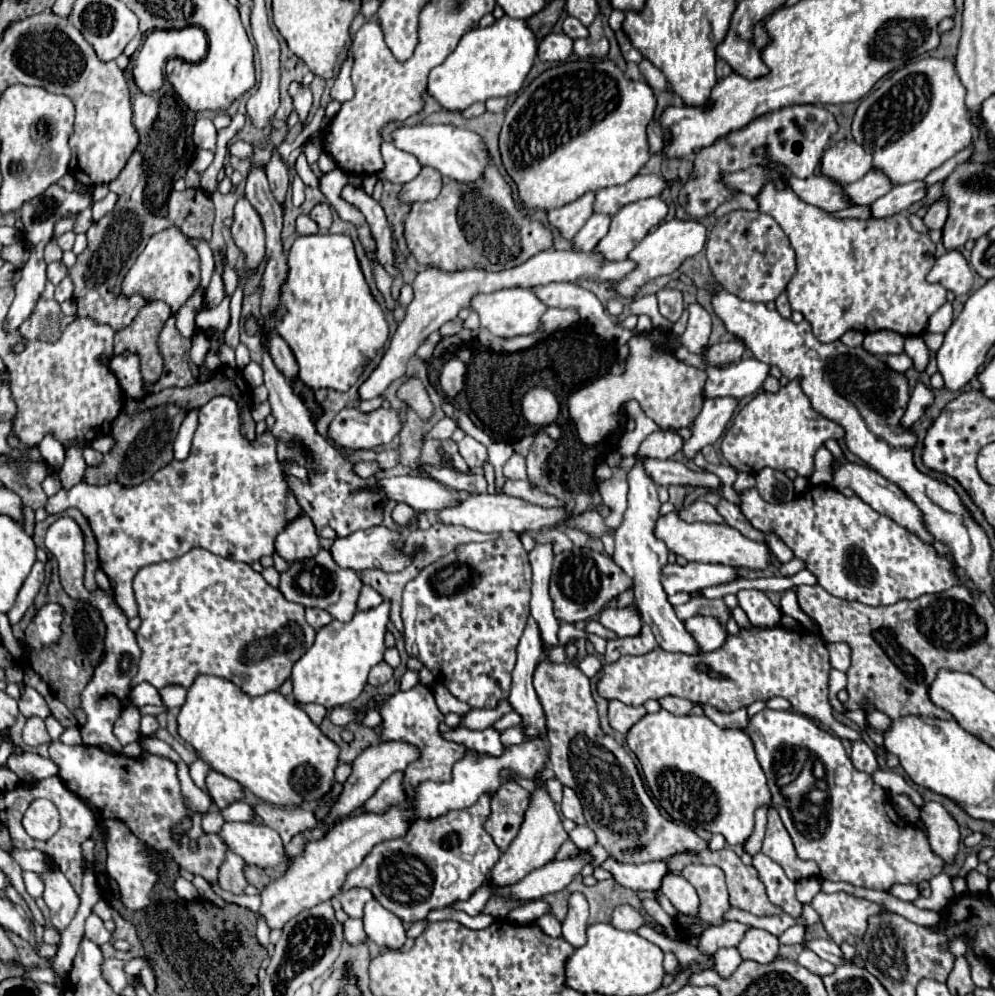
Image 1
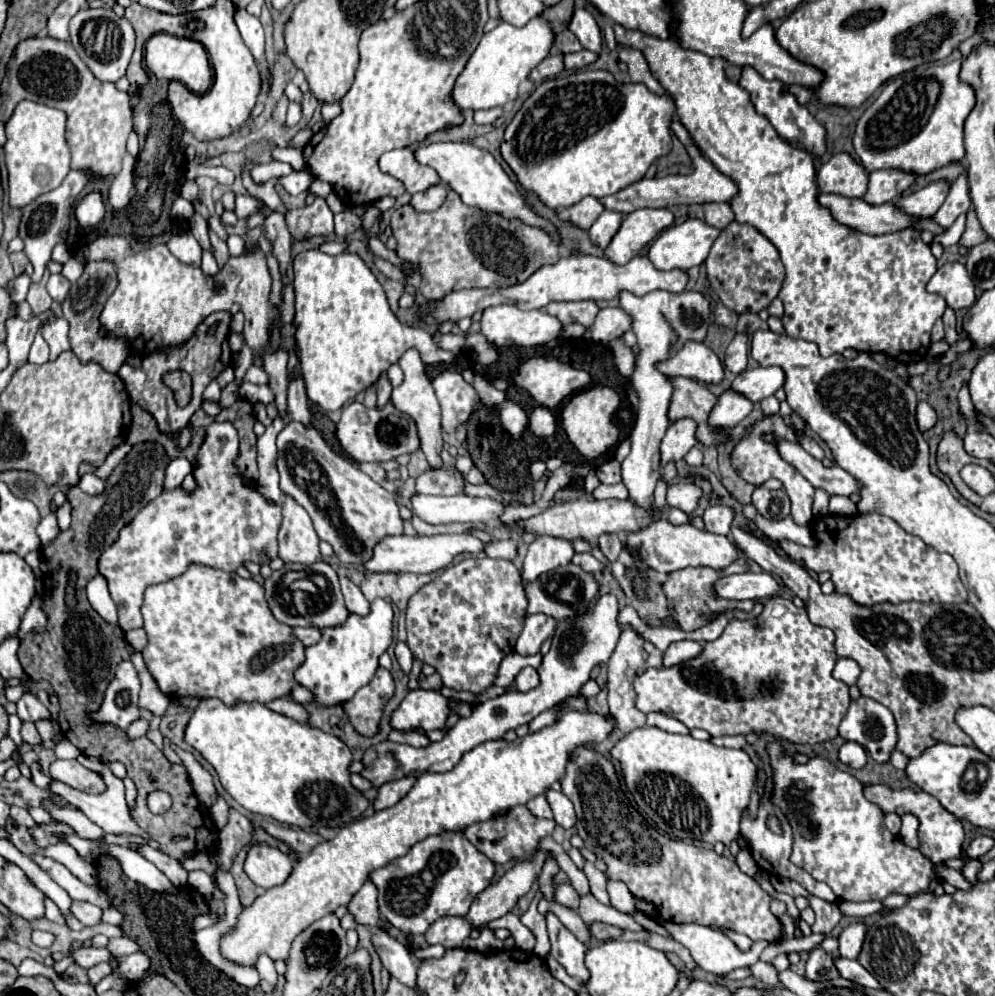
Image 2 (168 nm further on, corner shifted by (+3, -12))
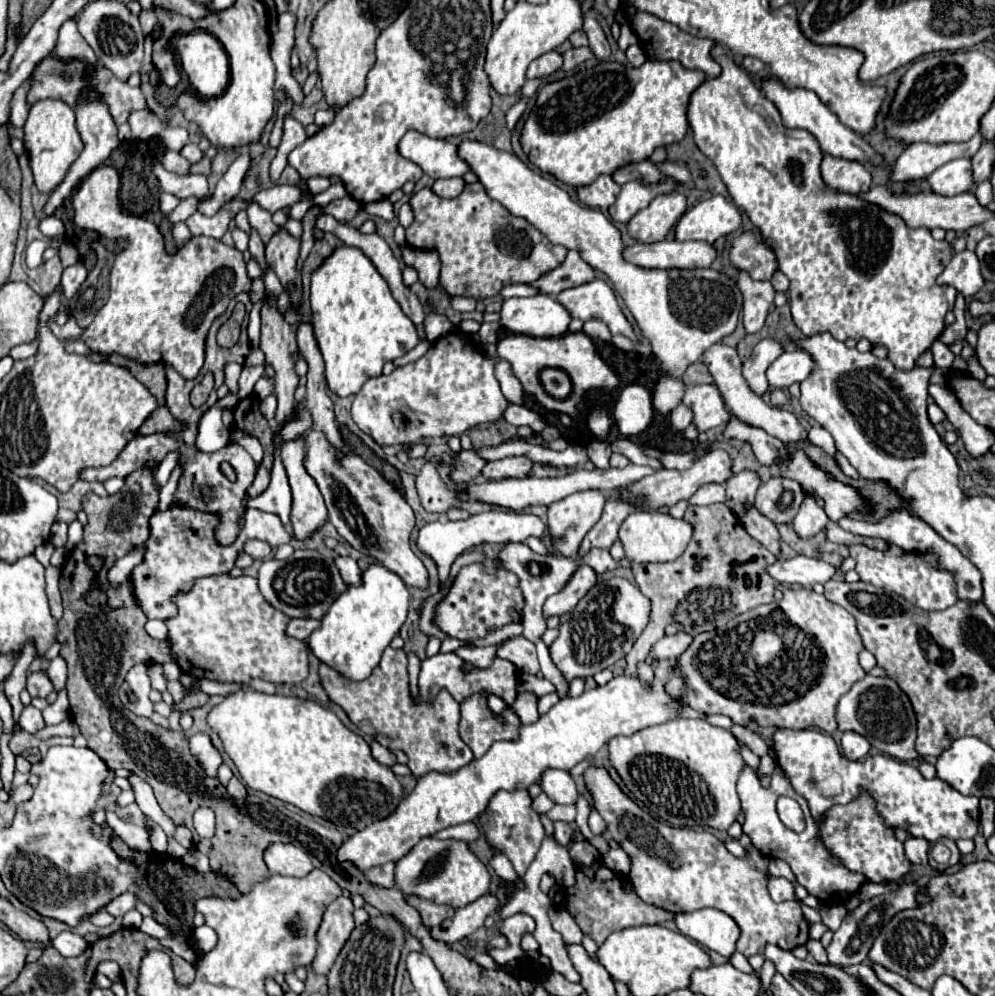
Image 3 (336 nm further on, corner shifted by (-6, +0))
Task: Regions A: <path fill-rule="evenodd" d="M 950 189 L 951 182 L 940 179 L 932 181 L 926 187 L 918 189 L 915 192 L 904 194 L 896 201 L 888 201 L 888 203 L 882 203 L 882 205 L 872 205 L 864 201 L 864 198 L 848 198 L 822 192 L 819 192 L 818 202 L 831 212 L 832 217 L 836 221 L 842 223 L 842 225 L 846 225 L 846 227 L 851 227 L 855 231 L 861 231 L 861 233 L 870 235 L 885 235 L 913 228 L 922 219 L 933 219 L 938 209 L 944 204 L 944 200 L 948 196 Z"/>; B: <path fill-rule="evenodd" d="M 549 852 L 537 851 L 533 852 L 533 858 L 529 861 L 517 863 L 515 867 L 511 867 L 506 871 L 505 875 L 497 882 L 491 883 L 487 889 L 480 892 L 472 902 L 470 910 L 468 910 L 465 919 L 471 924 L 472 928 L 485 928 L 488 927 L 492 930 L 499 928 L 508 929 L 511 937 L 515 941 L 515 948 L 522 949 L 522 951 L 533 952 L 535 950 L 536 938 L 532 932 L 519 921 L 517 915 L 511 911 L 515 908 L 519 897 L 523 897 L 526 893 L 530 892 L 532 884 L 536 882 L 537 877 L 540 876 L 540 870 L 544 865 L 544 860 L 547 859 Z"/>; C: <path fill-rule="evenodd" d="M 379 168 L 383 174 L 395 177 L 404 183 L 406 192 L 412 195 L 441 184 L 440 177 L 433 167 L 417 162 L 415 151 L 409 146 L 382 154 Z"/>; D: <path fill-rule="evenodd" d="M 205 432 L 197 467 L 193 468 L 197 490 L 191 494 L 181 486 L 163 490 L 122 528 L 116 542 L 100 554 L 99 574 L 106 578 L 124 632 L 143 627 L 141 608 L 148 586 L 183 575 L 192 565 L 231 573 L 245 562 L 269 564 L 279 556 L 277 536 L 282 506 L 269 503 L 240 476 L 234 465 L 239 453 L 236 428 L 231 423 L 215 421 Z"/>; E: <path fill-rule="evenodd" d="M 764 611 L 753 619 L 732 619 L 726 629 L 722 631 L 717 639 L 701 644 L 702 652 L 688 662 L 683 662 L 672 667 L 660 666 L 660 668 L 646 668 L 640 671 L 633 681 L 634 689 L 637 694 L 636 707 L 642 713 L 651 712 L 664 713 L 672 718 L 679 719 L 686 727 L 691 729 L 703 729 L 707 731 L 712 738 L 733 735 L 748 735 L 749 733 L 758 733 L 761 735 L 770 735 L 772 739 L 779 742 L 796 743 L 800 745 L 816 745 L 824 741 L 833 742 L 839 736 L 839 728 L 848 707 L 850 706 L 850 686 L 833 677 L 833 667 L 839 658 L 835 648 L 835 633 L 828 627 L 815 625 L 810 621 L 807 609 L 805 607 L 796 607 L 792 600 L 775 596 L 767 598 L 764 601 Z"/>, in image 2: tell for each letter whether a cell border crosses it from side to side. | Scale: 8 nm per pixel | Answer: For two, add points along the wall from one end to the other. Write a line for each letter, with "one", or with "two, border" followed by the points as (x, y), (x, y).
A: two, border (896, 201), (895, 204), (906, 212), (922, 218)
B: two, border (511, 912), (491, 920), (485, 926)
C: one
D: one
E: one

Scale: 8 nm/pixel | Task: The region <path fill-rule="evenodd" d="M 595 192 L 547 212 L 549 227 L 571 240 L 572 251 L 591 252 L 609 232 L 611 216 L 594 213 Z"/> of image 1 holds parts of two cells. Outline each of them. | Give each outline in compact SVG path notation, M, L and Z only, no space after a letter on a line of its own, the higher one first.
M587 192L573 203L548 211L549 227L563 239L573 239L593 215L594 200L595 192Z
M593 213L571 240L572 251L591 252L609 232L611 216Z

